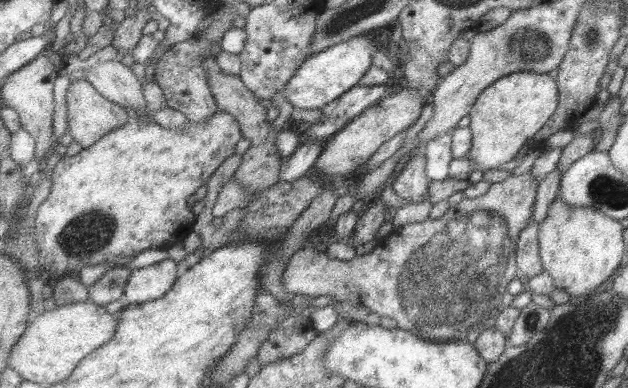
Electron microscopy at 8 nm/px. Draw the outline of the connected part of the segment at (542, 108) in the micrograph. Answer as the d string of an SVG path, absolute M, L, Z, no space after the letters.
M513 72L494 80L477 97L469 112L468 128L472 134L469 152L476 169L483 172L511 161L522 144L544 126L558 102L555 78L548 73Z

